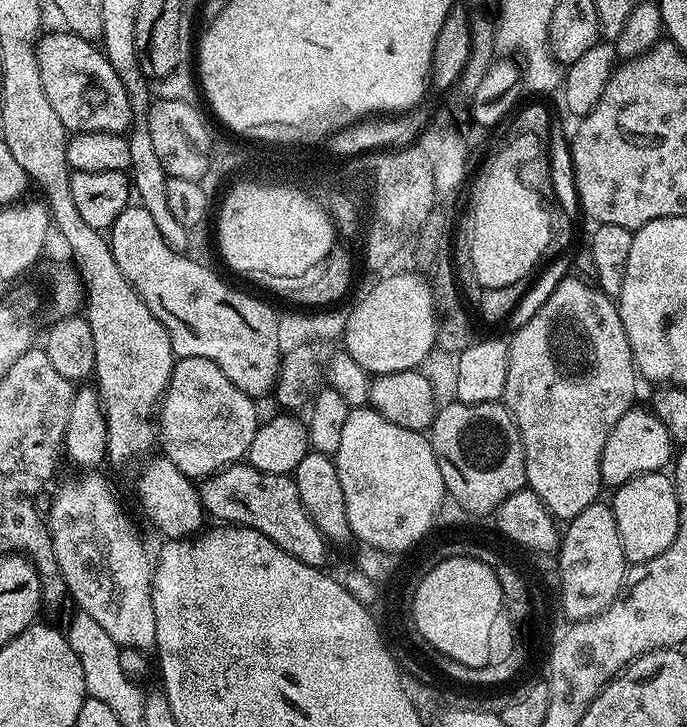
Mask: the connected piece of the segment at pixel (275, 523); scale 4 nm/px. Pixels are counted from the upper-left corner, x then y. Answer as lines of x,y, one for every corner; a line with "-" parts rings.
237,462
221,468
212,476
199,481
198,491
205,513
213,521
228,526
253,528
270,538
286,554
320,568
324,560
325,538
316,538
319,530
306,514
302,498
298,498
295,479
291,475
266,474
250,463

